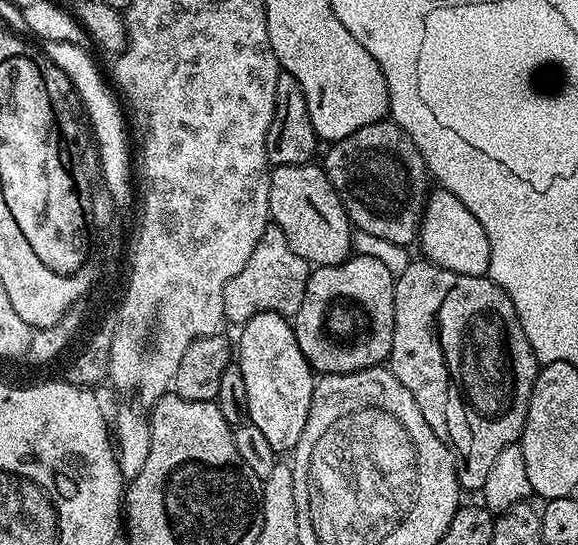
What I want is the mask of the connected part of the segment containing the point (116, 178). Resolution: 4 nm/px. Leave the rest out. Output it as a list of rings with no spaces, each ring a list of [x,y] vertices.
[[[52,41],[48,42],[43,50],[46,56],[66,75],[69,83],[79,81],[79,85],[72,86],[72,90],[83,101],[96,148],[99,147],[99,159],[103,163],[102,180],[110,182],[110,189],[115,189],[115,193],[111,194],[117,197],[117,201],[126,201],[130,206],[134,202],[135,195],[130,191],[131,173],[129,163],[131,161],[131,151],[129,149],[127,125],[116,97],[99,73],[99,65],[96,60],[87,61],[87,58],[92,54],[89,53],[83,57],[83,54],[88,50],[79,53],[81,49],[75,44]]]

